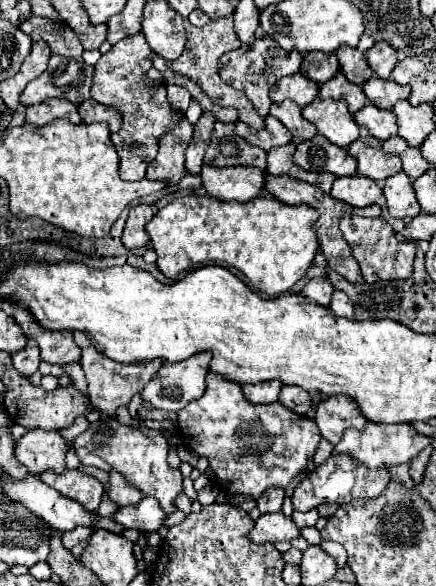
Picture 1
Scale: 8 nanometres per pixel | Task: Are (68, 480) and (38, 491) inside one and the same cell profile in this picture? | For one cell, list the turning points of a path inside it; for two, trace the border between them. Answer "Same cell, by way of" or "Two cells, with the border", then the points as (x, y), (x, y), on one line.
Two cells, with the border (39, 476), (43, 483), (56, 489), (61, 495), (77, 501), (77, 503), (80, 503), (89, 511), (97, 512)

